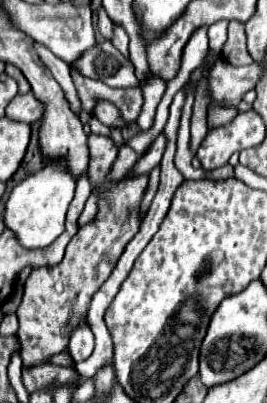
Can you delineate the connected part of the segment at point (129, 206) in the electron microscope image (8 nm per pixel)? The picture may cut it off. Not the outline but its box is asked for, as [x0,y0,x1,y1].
[16,134,148,366]

